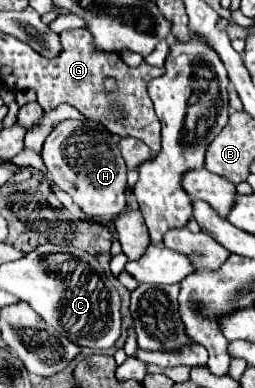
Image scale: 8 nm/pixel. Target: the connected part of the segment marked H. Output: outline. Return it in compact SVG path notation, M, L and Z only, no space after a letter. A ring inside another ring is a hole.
M62 121L46 137L42 161L52 181L92 217L114 217L126 207L126 165L118 155L116 137L96 121Z

